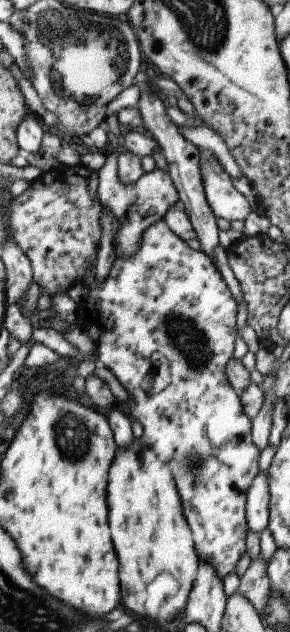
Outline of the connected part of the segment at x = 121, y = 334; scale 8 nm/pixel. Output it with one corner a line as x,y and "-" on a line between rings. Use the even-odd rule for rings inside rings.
164,219
156,221
145,233
141,239
141,247
131,255
131,257
116,257
113,261
113,266
107,279
103,283
97,283
89,289
89,293
85,297
81,297
81,301
77,303
77,321
84,328
89,337
96,343
96,356
99,360
99,365
107,367
113,372
113,375
119,380
127,391
127,401
123,404
124,410
133,421
139,421
143,426
143,437
139,439
141,445
149,447
151,451
157,453
157,457
161,461
167,463
173,479
175,479
179,497
181,497
181,505
187,523
192,531
193,541
195,543
195,551
198,559
207,561
215,573
224,579
231,571
235,571
241,555
246,551
246,537
248,533
247,527
247,490
251,487
251,483
259,473
259,455
260,451
255,447
252,438
252,423
251,418
241,405
241,397
235,393
235,389
231,387
229,379
227,379
226,369
229,361
233,358
233,347
235,347
235,338
239,331
237,329
237,303
229,287
225,283
221,272
217,268
214,260
209,255
205,255
202,251
192,249
186,241
181,237
177,237
-
161,361
167,361
167,369
169,369
169,385
159,391
153,393
151,386
155,378
156,370
161,365

